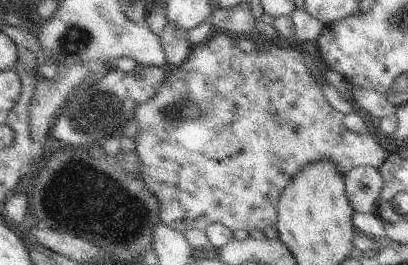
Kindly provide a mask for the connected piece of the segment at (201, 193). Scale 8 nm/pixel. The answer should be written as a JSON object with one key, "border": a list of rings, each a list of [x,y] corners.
{"border":[[[214,32],[212,37],[201,44],[195,45],[188,57],[180,64],[180,67],[171,69],[170,75],[157,91],[157,94],[146,100],[136,109],[135,118],[139,123],[139,132],[135,135],[135,153],[141,163],[139,178],[146,184],[146,187],[157,197],[158,219],[160,223],[183,232],[184,230],[205,229],[214,222],[223,223],[233,232],[238,229],[244,231],[264,231],[268,227],[277,224],[278,204],[284,188],[291,182],[291,179],[308,164],[316,163],[318,160],[332,160],[333,164],[346,175],[358,166],[374,166],[380,168],[389,157],[388,153],[377,141],[377,137],[370,133],[358,135],[350,132],[345,126],[345,114],[332,108],[324,98],[320,86],[308,71],[303,60],[301,48],[298,44],[292,43],[287,50],[278,49],[278,40],[270,39],[271,49],[265,53],[258,53],[255,50],[246,53],[238,47],[238,36],[233,32]]]}

